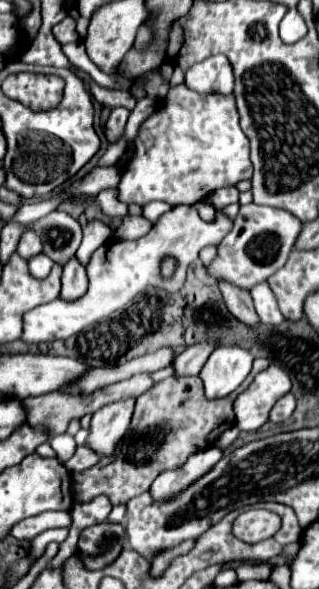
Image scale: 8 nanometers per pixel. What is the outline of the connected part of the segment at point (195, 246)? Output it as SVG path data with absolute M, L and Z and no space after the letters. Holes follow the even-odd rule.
M188 205L172 207L168 213L164 213L152 229L134 241L118 241L110 239L102 247L94 251L90 257L86 271L90 287L84 293L84 297L76 301L64 301L62 297L56 297L54 301L46 305L38 305L36 309L30 309L24 315L24 335L22 341L26 343L46 343L54 339L68 339L74 333L88 331L92 323L110 317L112 313L120 311L132 297L138 293L144 293L148 287L164 289L166 293L178 293L184 287L186 271L192 261L198 259L200 251L208 245L220 245L220 241L232 231L232 219L226 217L226 213L216 213L214 221L200 219L198 211ZM164 255L172 255L178 259L178 269L174 279L164 281L160 277L160 261Z

